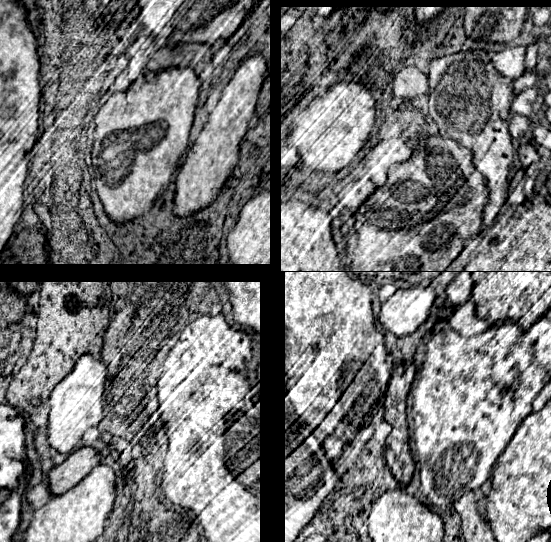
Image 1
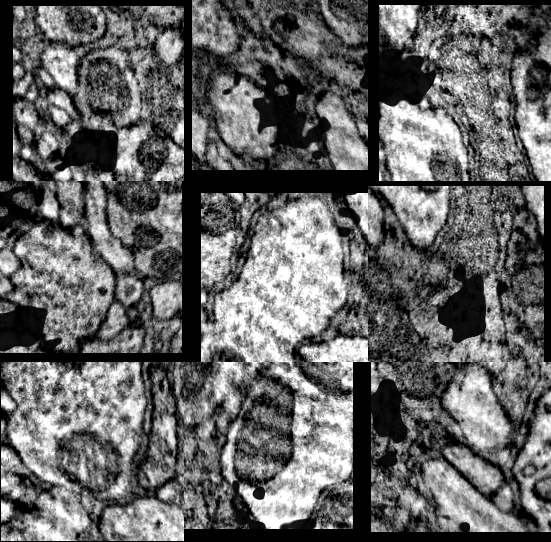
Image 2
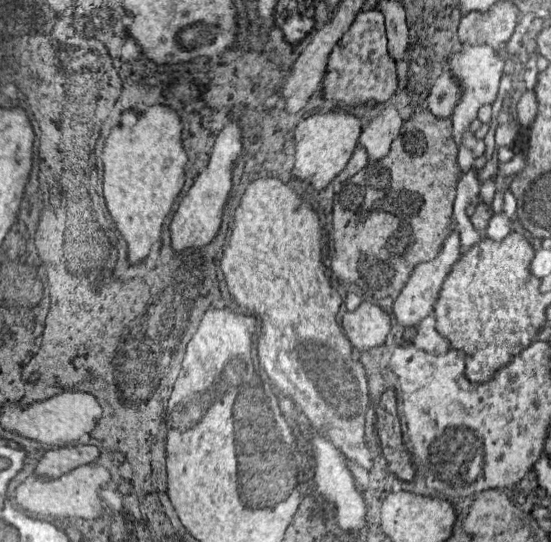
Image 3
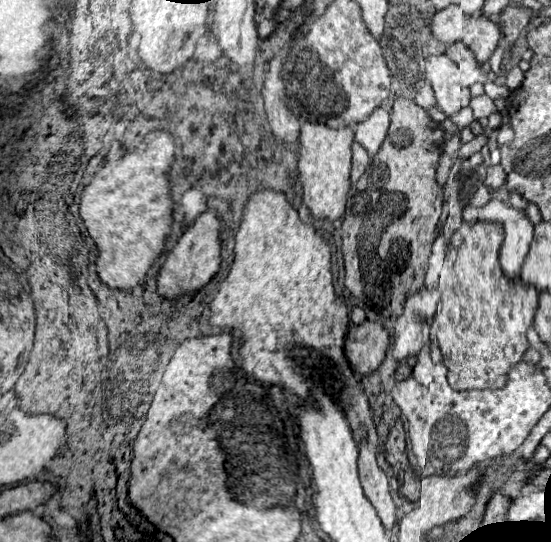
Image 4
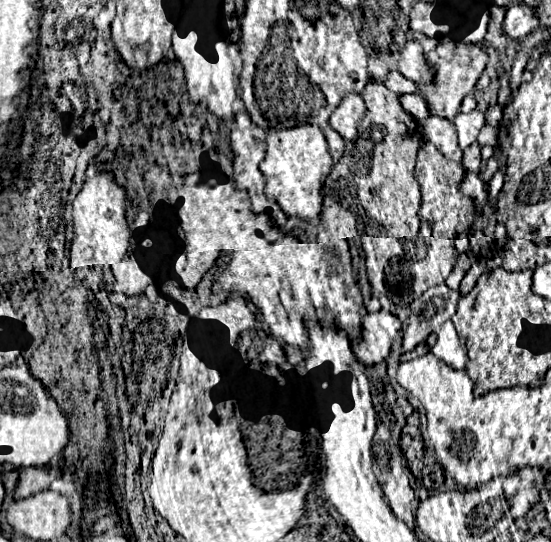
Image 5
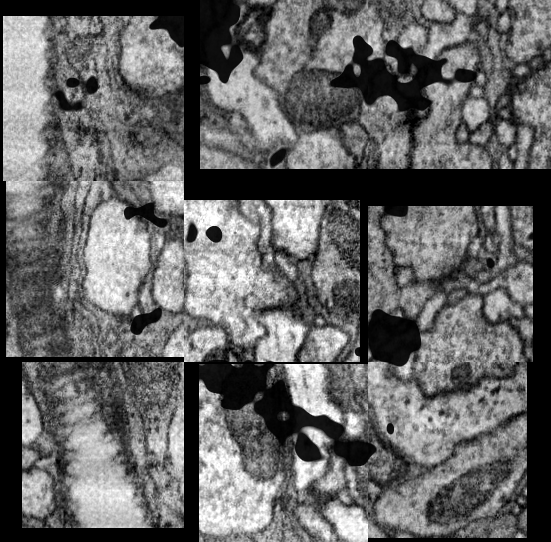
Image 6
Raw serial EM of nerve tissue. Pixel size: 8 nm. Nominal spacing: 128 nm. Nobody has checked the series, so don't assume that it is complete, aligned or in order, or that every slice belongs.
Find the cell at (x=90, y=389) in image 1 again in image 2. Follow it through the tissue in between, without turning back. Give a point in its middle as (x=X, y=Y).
(x=471, y=404)

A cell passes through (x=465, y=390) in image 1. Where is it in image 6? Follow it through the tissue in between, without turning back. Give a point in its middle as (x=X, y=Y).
(x=428, y=429)

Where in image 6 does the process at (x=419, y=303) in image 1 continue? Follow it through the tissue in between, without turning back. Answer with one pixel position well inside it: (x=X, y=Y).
(x=323, y=345)

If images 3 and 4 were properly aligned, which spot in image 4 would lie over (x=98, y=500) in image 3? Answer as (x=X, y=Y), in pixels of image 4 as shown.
(x=69, y=536)

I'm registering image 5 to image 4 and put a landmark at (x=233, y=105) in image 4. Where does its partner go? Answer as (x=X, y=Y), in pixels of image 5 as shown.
(x=206, y=97)

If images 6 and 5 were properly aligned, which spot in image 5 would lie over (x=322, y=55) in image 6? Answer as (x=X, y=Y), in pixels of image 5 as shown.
(x=283, y=61)

